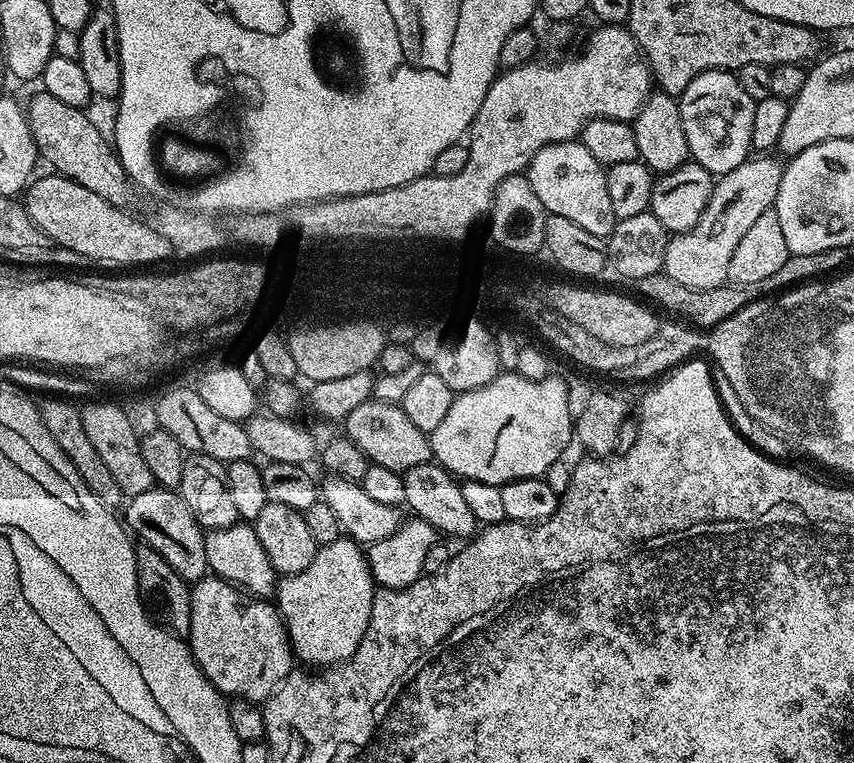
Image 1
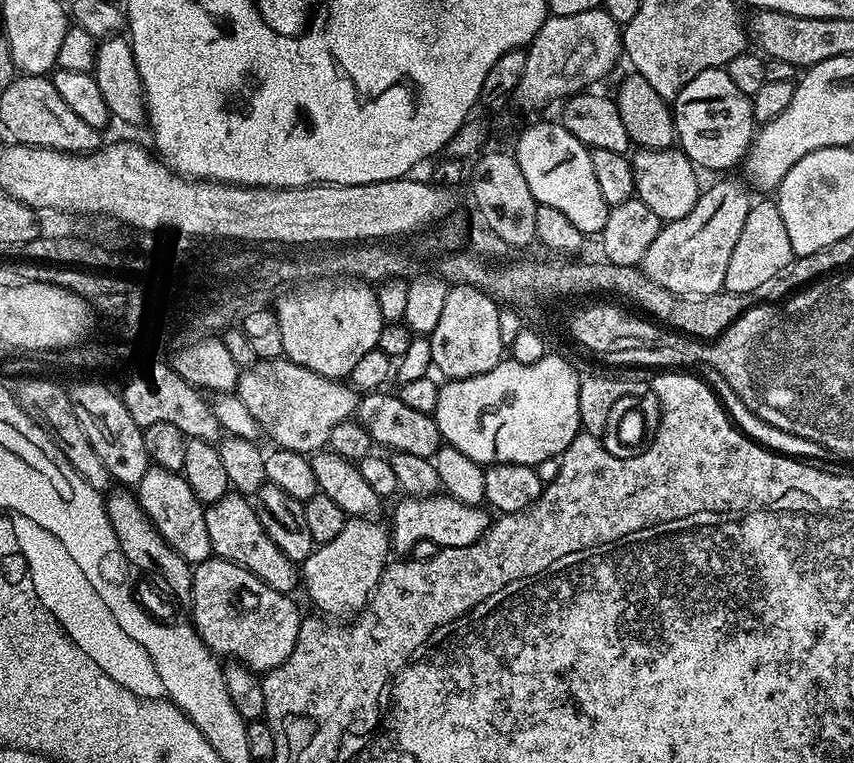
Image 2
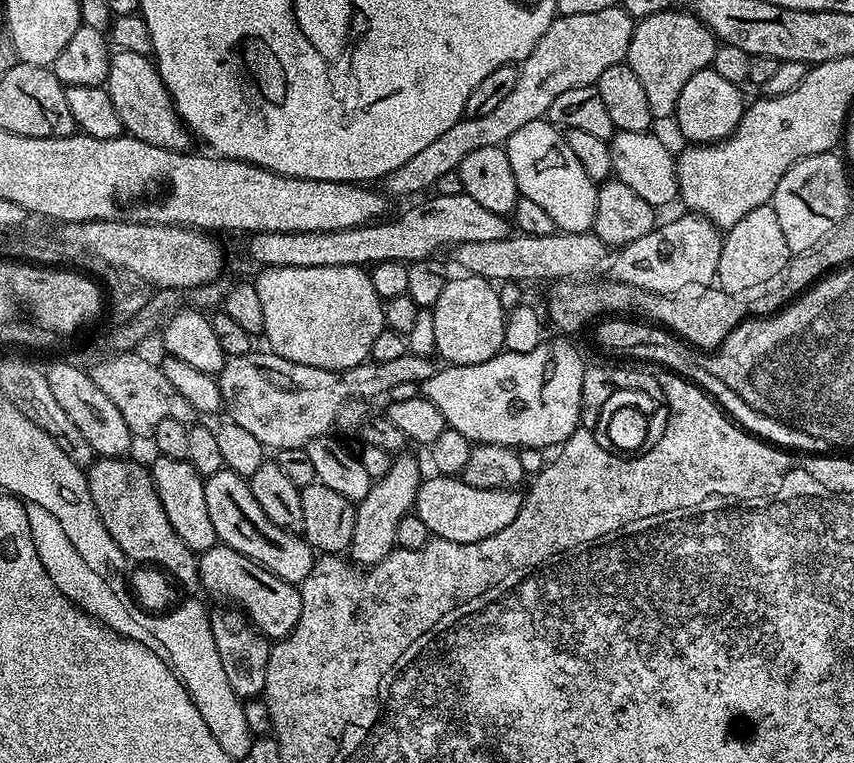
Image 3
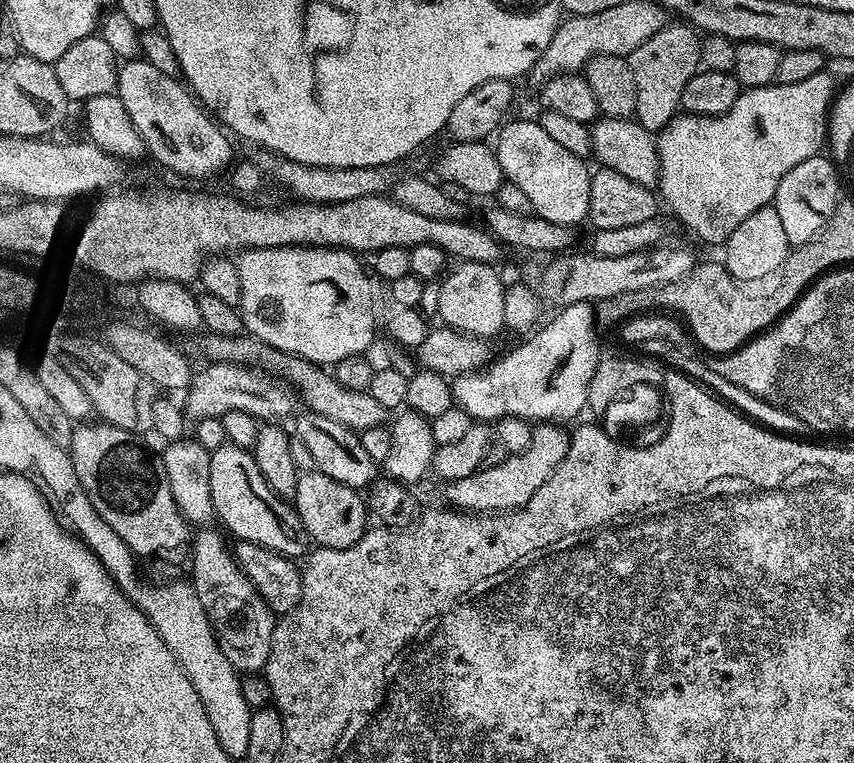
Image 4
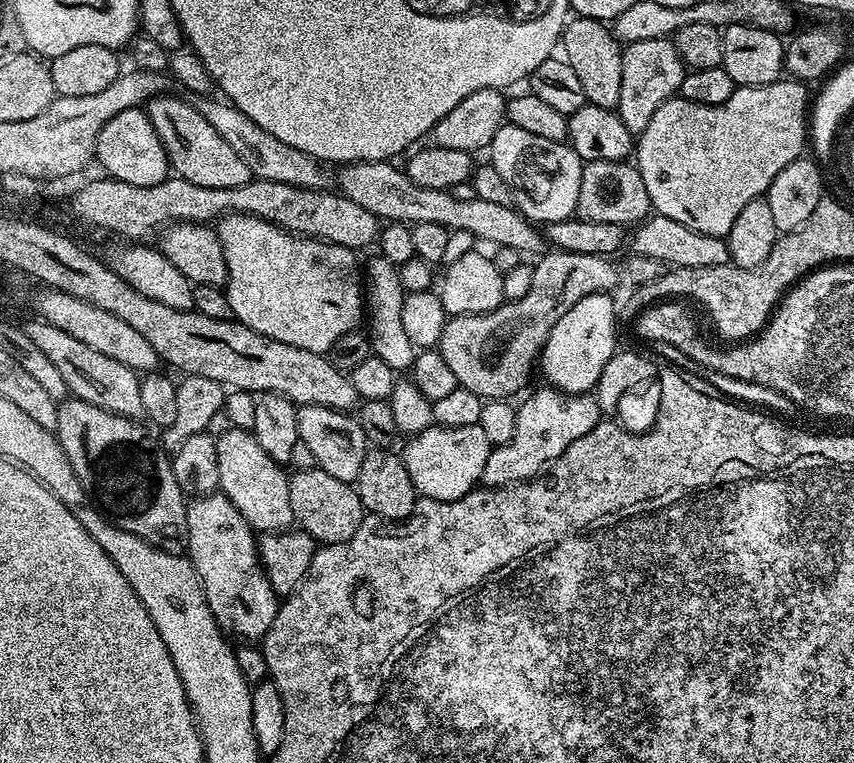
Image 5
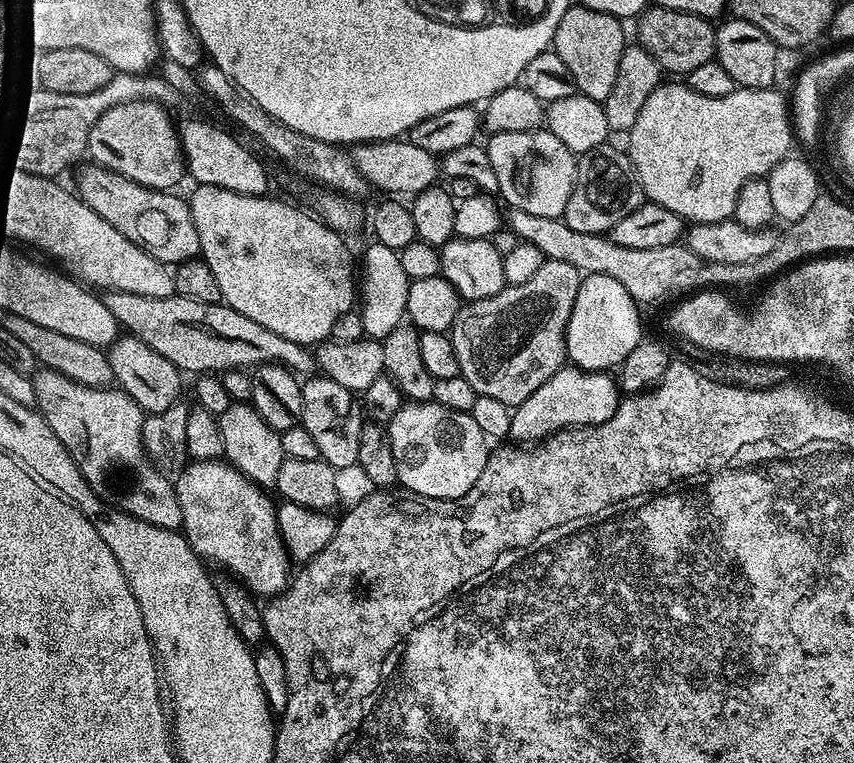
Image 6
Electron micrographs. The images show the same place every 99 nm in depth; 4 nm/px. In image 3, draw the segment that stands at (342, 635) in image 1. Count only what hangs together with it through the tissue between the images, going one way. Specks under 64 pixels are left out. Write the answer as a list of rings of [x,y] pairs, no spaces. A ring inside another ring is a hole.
[[[397,455],[388,473],[381,480],[375,481],[366,498],[362,498],[356,504],[350,556],[357,565],[371,566],[382,562],[382,558],[386,558],[391,554],[392,549],[397,547],[398,522],[413,511],[422,479],[419,462],[408,455]]]

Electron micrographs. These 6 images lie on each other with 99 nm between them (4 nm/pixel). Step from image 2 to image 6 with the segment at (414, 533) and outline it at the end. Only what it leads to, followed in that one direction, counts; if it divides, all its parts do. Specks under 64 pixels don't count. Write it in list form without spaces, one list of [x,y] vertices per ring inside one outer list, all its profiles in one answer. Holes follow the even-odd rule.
[[[562,366],[526,402],[511,409],[508,436],[521,445],[547,440],[554,430],[579,428],[606,422],[616,412],[618,384],[608,372],[586,372],[575,366]]]

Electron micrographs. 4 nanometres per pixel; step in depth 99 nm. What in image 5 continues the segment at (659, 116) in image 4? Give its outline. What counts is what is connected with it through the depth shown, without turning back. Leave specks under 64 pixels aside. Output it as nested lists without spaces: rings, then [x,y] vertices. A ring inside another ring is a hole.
[[[668,38],[625,43],[623,49],[622,91],[614,110],[622,118],[626,130],[639,134],[646,130],[650,118],[654,118],[654,110],[679,93],[686,65],[675,43]]]

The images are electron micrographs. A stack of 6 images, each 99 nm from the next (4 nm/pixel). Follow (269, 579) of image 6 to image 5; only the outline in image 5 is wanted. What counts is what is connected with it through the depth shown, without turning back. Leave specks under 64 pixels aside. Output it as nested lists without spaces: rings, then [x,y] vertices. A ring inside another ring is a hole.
[[[223,494],[195,497],[188,506],[186,526],[186,555],[202,582],[206,602],[218,626],[229,637],[240,636],[236,638],[244,642],[259,641],[270,630],[281,601],[260,565],[257,533],[238,514],[234,502]]]

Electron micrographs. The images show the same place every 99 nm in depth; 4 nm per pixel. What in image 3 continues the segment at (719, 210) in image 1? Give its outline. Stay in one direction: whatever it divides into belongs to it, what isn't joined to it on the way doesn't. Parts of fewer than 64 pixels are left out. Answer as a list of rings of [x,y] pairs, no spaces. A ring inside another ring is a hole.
[[[684,215],[688,216],[657,223],[650,234],[642,234],[638,242],[619,249],[610,260],[611,279],[667,296],[686,286],[711,285],[716,280],[718,258],[724,245],[721,229],[704,216]]]

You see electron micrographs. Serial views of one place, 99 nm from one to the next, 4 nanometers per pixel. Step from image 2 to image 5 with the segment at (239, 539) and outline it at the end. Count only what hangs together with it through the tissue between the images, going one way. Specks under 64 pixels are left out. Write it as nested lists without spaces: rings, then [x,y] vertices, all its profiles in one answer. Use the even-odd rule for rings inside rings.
[[[229,427],[227,432],[216,437],[216,449],[219,491],[234,502],[238,514],[246,518],[249,526],[260,534],[291,529],[294,521],[290,510],[289,473],[258,446],[251,431]]]

